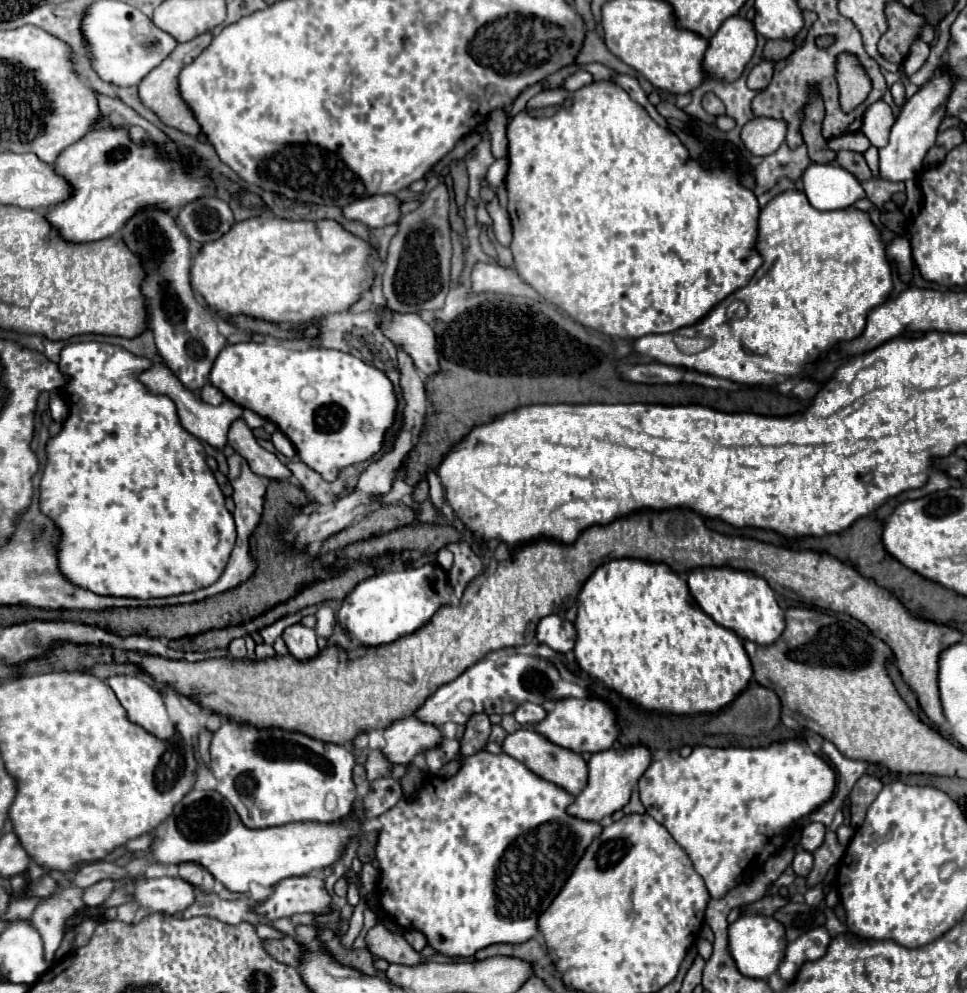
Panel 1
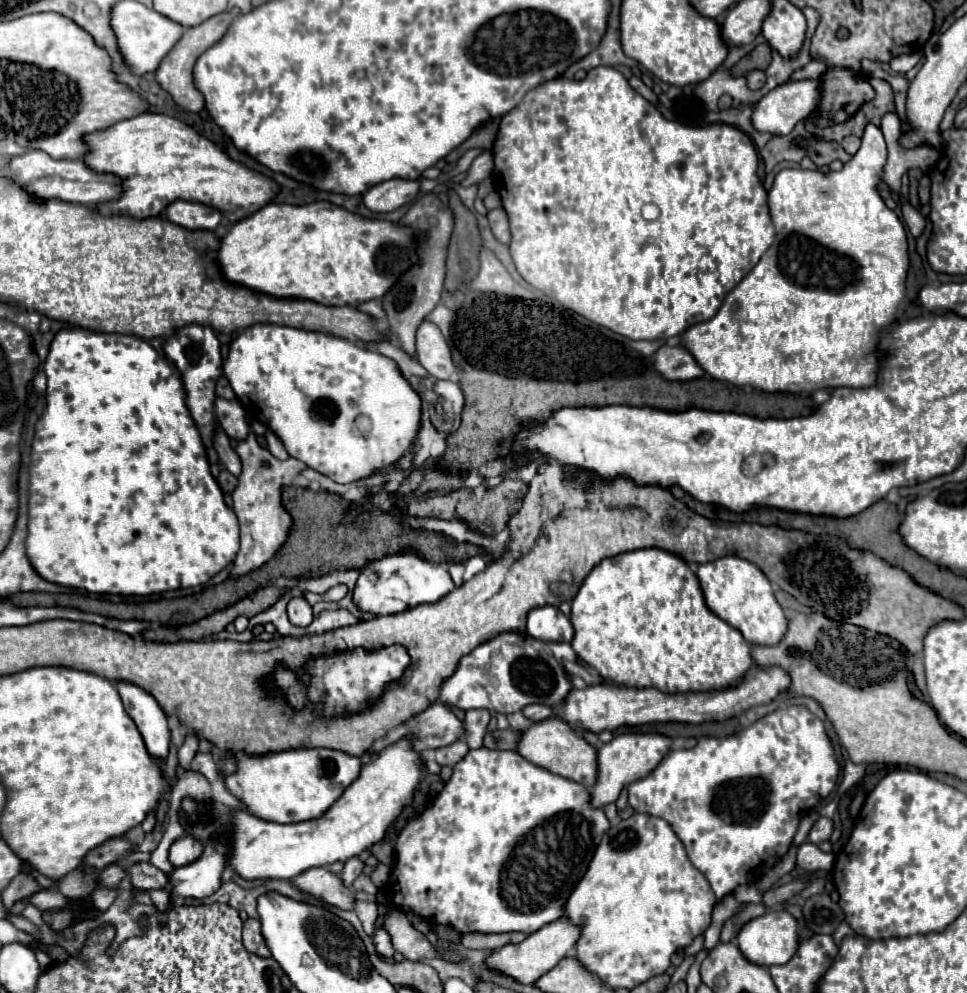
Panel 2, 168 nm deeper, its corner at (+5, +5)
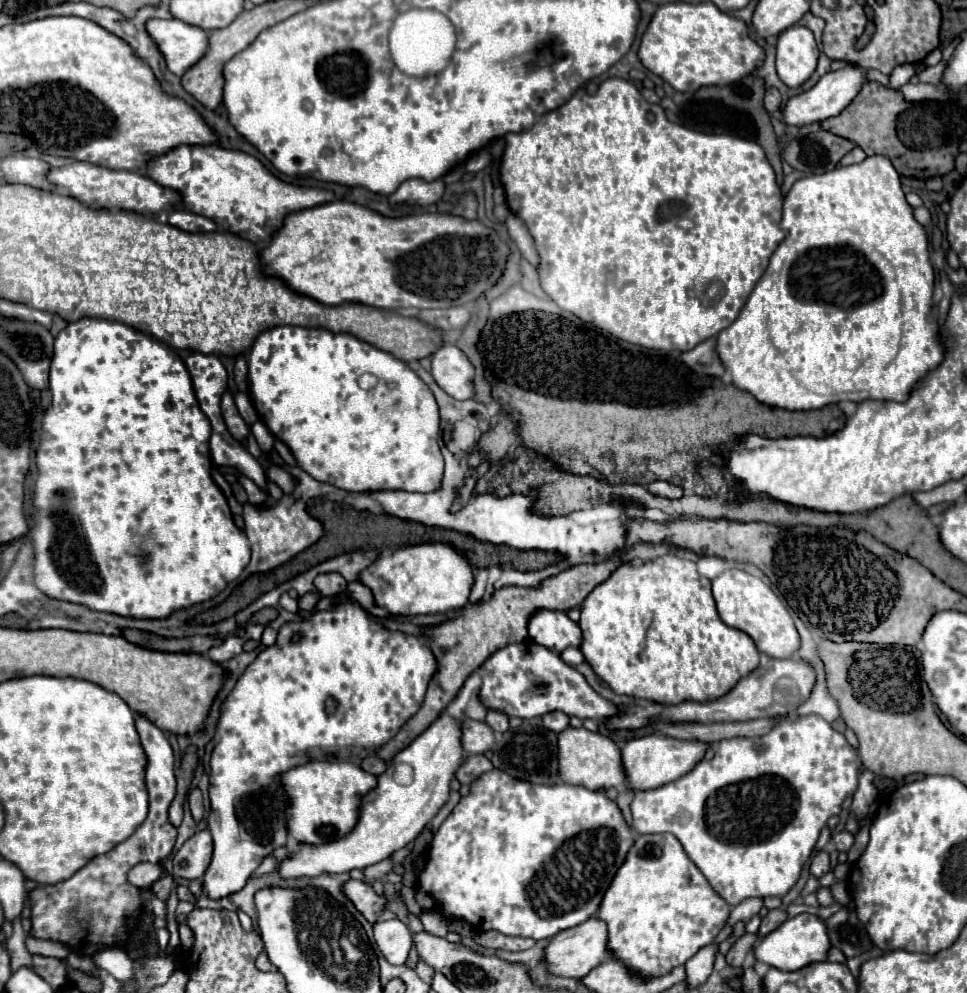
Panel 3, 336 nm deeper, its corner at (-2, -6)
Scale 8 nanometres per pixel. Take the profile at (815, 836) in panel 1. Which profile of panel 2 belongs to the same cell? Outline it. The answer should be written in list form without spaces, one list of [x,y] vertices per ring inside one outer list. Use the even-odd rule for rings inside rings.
[[[821,816],[821,818],[813,824],[813,828],[811,828],[807,840],[813,842],[813,844],[821,844],[821,842],[829,840],[831,832],[833,832],[833,822],[831,822],[829,818],[823,818],[823,816]]]

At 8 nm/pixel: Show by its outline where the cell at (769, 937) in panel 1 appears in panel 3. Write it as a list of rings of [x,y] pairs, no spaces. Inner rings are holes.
[[[800,913],[784,921],[776,931],[766,935],[764,939],[760,939],[754,947],[754,957],[756,961],[772,965],[780,971],[796,971],[810,963],[826,961],[828,949],[830,949],[830,941],[828,941],[828,927],[824,925],[824,919],[820,919],[818,915]]]

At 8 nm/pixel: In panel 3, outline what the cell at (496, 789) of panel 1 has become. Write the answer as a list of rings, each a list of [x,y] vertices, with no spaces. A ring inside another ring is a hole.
[[[492,769],[490,773],[484,773],[476,783],[470,785],[470,795],[462,797],[460,803],[454,807],[454,811],[446,817],[446,821],[440,825],[438,833],[434,835],[434,845],[430,845],[430,855],[424,871],[420,873],[420,889],[418,889],[418,901],[420,905],[430,911],[438,909],[444,917],[458,917],[464,919],[472,925],[478,925],[480,931],[496,929],[504,935],[518,935],[518,937],[532,937],[532,939],[550,939],[556,933],[576,927],[584,923],[586,919],[596,915],[596,909],[600,907],[600,901],[612,883],[612,877],[616,875],[616,869],[624,863],[624,857],[628,855],[628,849],[632,847],[634,835],[632,829],[626,825],[622,811],[616,801],[608,799],[604,793],[590,791],[586,787],[578,785],[568,785],[568,783],[558,783],[558,785],[534,785],[526,781],[518,781],[504,771]]]

